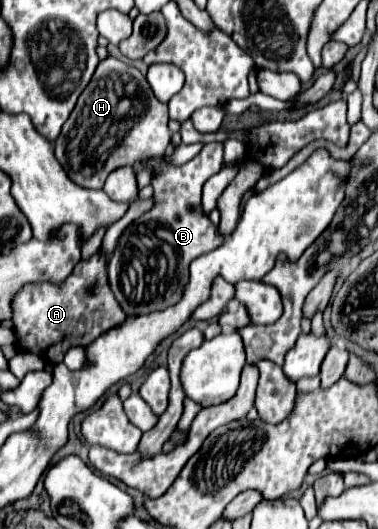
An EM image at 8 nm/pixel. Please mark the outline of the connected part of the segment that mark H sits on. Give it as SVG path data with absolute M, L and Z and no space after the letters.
M114 57L100 61L94 79L78 97L68 121L54 141L54 155L68 177L88 189L102 189L114 167L164 155L170 143L168 105L158 101L146 77Z

